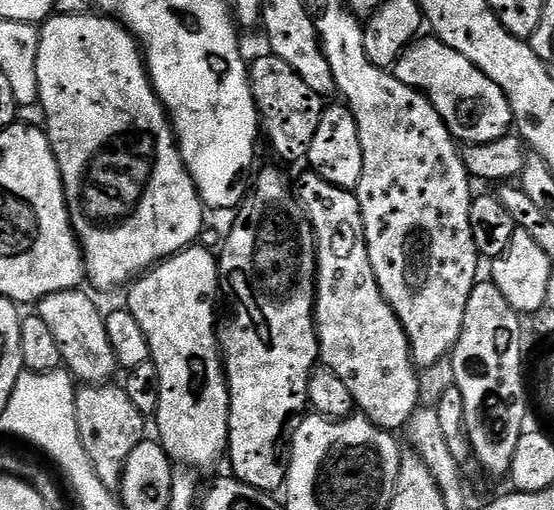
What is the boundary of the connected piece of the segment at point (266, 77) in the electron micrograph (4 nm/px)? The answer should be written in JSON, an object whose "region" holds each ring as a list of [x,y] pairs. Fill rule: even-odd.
{"region":[[[264,52],[256,62],[251,62],[249,73],[261,130],[265,138],[271,141],[272,152],[283,162],[302,163],[309,152],[309,144],[313,144],[317,124],[321,124],[325,109],[324,95],[313,92],[313,88],[309,88],[309,84],[305,84],[305,80],[301,80],[289,64],[285,64],[285,60],[270,52]]]}

